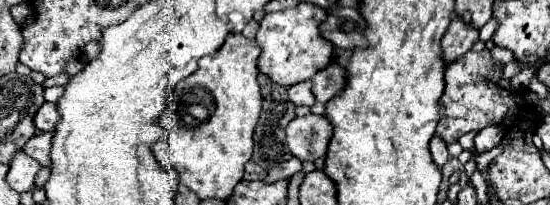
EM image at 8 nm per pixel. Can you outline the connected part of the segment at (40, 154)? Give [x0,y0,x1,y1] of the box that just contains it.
[23,132,53,166]

